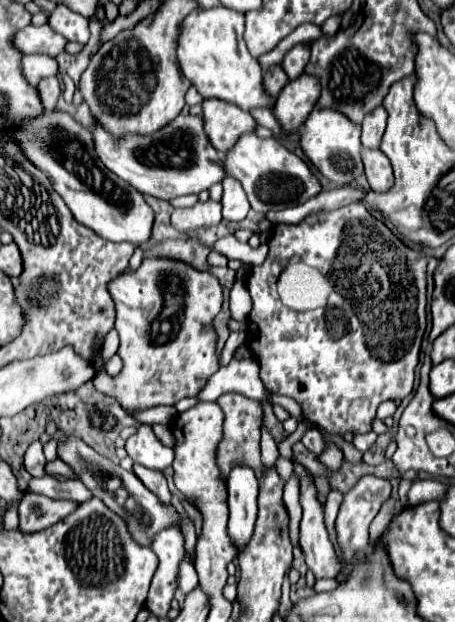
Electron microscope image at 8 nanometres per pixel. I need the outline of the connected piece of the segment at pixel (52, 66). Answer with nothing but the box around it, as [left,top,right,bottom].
[20,54,58,86]

